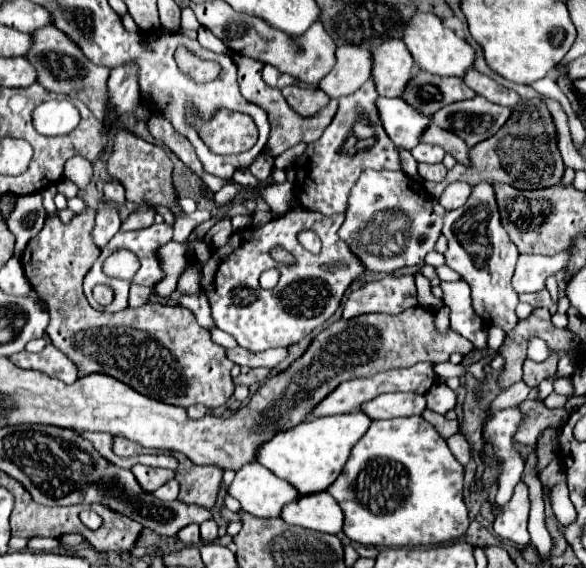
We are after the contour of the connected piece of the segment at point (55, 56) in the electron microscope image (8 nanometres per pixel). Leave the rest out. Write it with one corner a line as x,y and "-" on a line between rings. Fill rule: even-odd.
41,27
41,31
33,31
33,47
29,49
29,63
37,67
37,83
43,85
47,91
65,93
69,97
81,99
97,119
103,119
105,105
107,105
107,77
109,69
97,67
85,59
81,49
57,27

